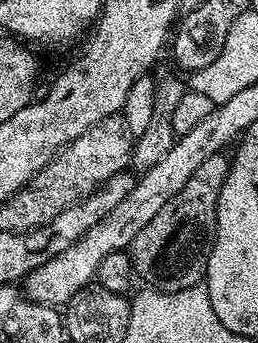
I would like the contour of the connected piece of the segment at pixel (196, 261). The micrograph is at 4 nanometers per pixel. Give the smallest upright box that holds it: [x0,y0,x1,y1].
[128,153,230,292]

